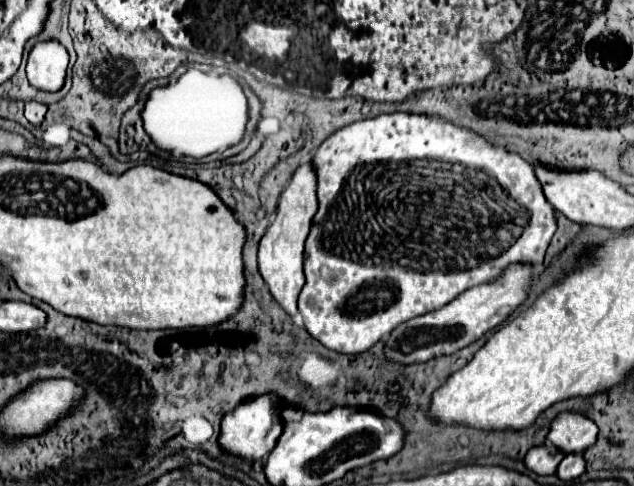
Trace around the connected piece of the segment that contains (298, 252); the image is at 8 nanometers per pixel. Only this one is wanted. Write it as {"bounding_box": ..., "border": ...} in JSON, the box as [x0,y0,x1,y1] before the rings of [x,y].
{"bounding_box":[259,163,317,313],"border":[[[303,163],[293,179],[289,181],[287,189],[283,191],[277,207],[277,217],[265,231],[259,243],[259,271],[269,285],[271,295],[275,301],[289,313],[297,313],[297,295],[305,283],[303,275],[303,245],[311,229],[311,219],[317,211],[317,195],[315,195],[315,173],[311,163]]]}

